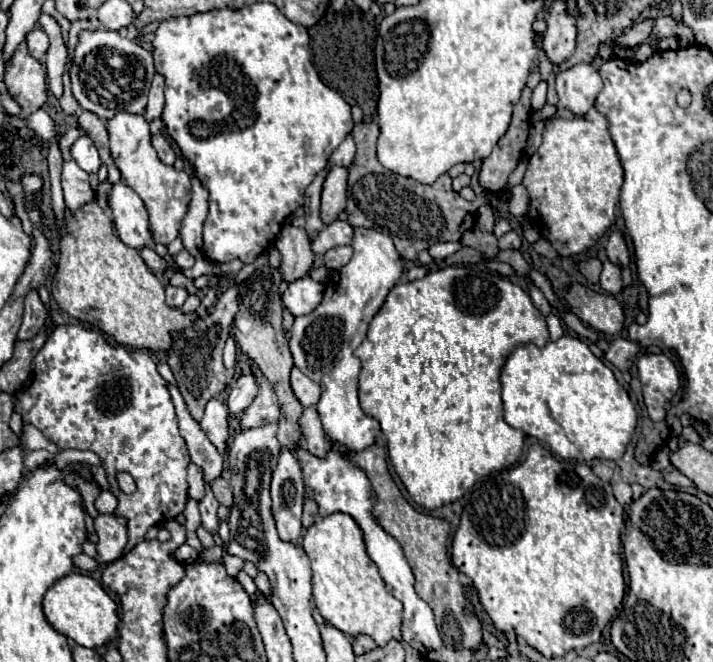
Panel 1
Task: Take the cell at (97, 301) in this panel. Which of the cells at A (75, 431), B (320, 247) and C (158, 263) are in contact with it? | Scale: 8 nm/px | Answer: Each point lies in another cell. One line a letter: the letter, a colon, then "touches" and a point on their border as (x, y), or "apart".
A: touches (134, 348)
B: apart
C: touches (147, 265)

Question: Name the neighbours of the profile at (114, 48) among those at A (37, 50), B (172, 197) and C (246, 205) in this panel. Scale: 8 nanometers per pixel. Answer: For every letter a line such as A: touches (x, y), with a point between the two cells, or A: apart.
A: apart
B: touches (126, 112)
C: touches (153, 62)

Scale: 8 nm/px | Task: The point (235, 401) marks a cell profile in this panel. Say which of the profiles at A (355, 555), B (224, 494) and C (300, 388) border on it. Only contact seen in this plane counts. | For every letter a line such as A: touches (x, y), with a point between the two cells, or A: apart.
A: apart
B: apart
C: apart

